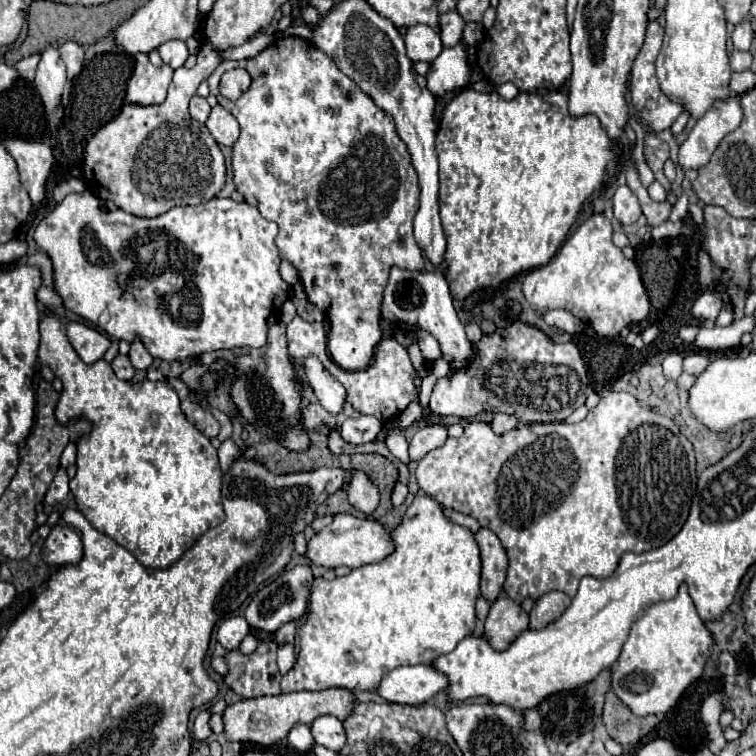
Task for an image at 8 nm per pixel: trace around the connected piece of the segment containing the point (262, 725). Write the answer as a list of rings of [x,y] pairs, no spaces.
[[[327,688],[319,692],[289,692],[289,694],[277,694],[277,696],[259,696],[249,700],[233,702],[223,712],[223,724],[225,724],[225,738],[229,742],[253,742],[261,746],[273,746],[279,744],[283,738],[287,738],[289,730],[295,724],[307,724],[311,726],[315,718],[319,716],[335,716],[339,720],[345,720],[351,716],[355,708],[355,694],[347,688]]]

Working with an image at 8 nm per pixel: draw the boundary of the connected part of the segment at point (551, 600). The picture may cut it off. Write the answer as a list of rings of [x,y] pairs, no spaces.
[[[547,592],[545,596],[541,596],[531,614],[529,614],[529,628],[531,630],[543,630],[547,628],[553,620],[557,620],[567,606],[571,604],[571,598],[563,592]]]

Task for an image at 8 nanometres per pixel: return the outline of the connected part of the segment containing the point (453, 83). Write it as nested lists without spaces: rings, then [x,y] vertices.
[[[459,42],[453,48],[445,48],[425,76],[427,90],[433,96],[445,96],[447,92],[471,86],[481,76],[475,74],[467,64],[467,44]]]

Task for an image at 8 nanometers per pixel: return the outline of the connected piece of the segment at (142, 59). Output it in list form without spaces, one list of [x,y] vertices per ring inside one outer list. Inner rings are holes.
[[[135,54],[135,74],[127,82],[127,102],[137,106],[161,104],[167,98],[173,70],[169,66],[155,68],[147,54]]]

